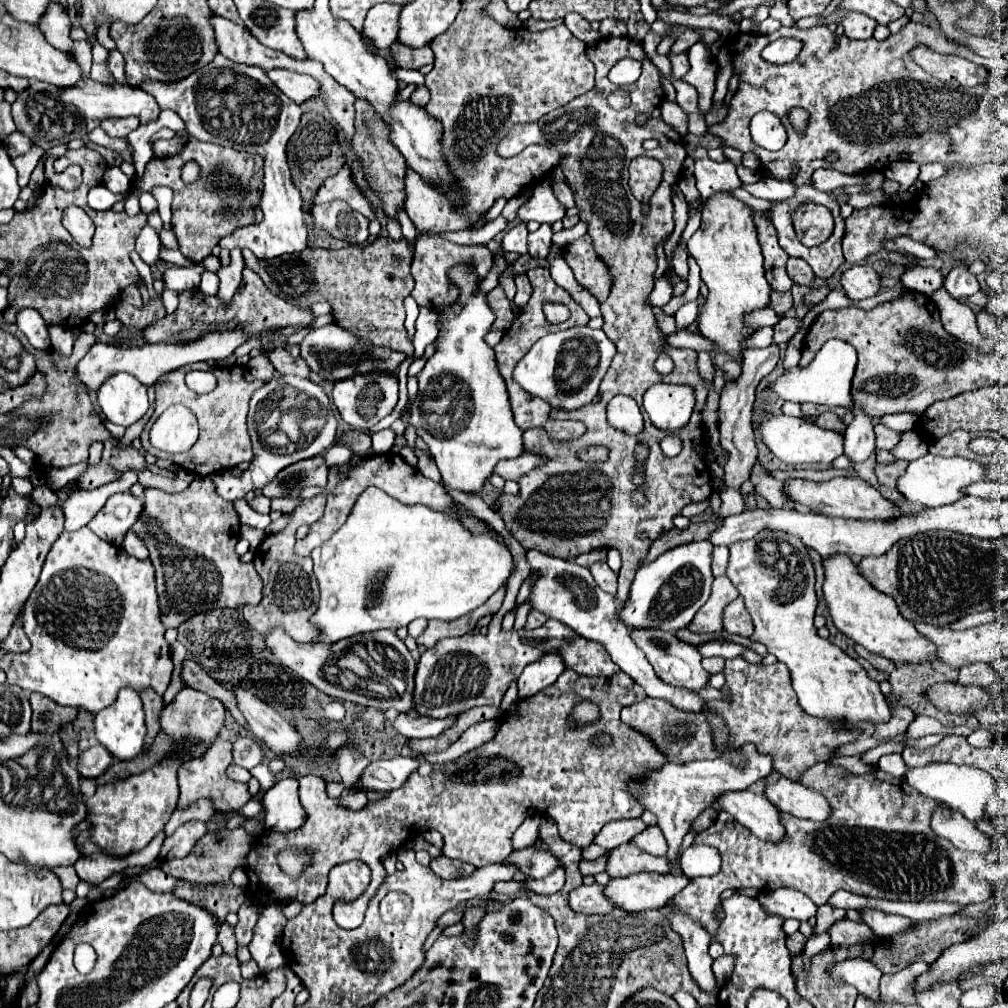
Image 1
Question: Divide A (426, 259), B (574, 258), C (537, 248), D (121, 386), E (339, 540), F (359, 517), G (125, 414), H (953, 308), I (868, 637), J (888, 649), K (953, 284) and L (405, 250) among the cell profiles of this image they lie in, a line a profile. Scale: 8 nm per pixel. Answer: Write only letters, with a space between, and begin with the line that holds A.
A
B
C
D G
E F
H
I J
K
L

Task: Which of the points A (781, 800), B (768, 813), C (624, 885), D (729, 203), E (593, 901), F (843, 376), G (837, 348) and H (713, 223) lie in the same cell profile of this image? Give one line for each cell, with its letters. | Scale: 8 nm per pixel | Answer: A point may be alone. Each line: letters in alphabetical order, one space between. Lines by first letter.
A
B
C
D H
E
F G

